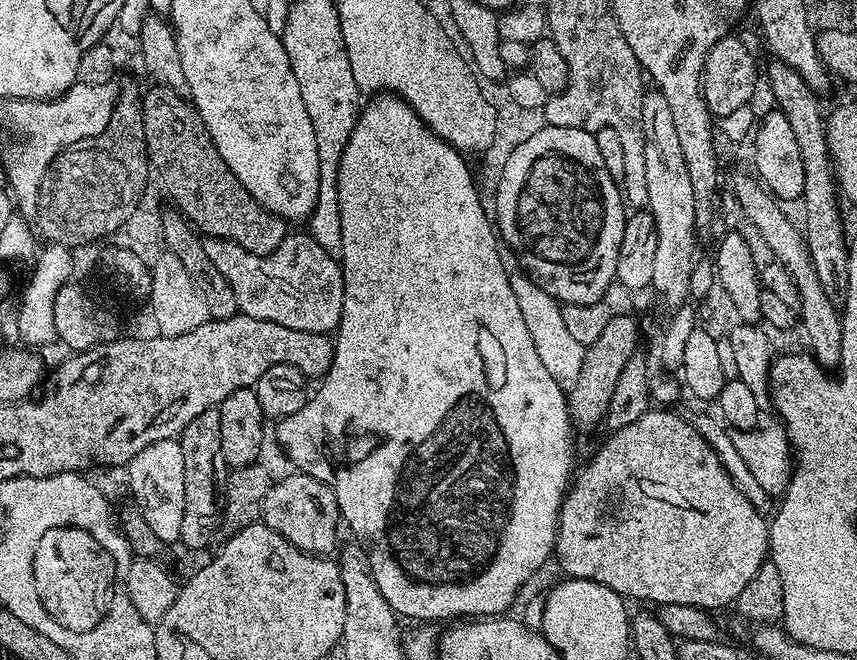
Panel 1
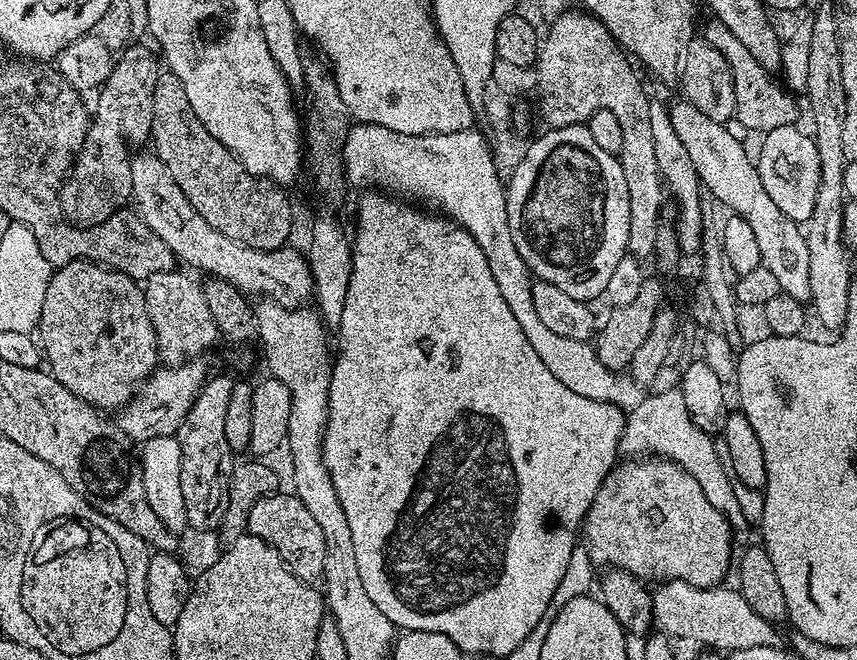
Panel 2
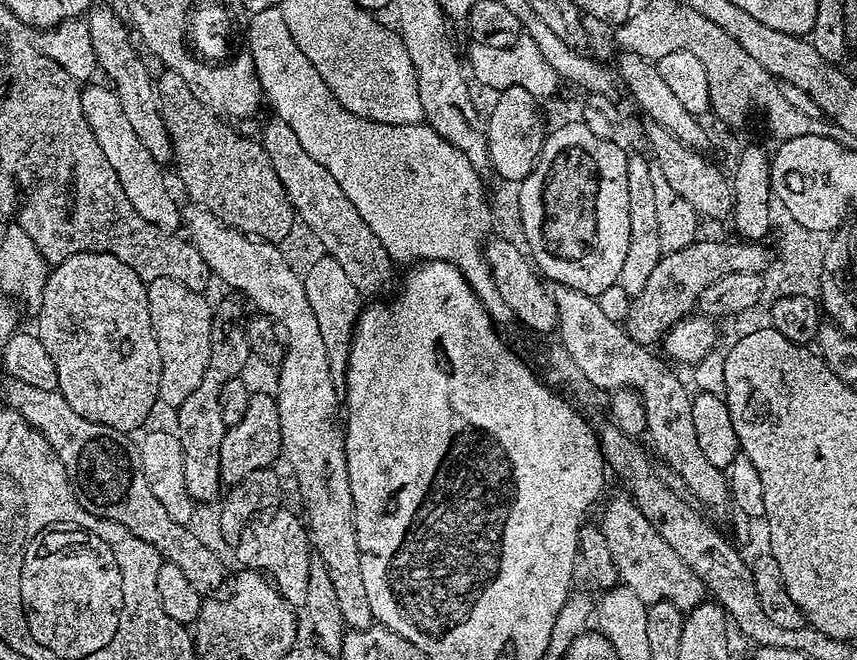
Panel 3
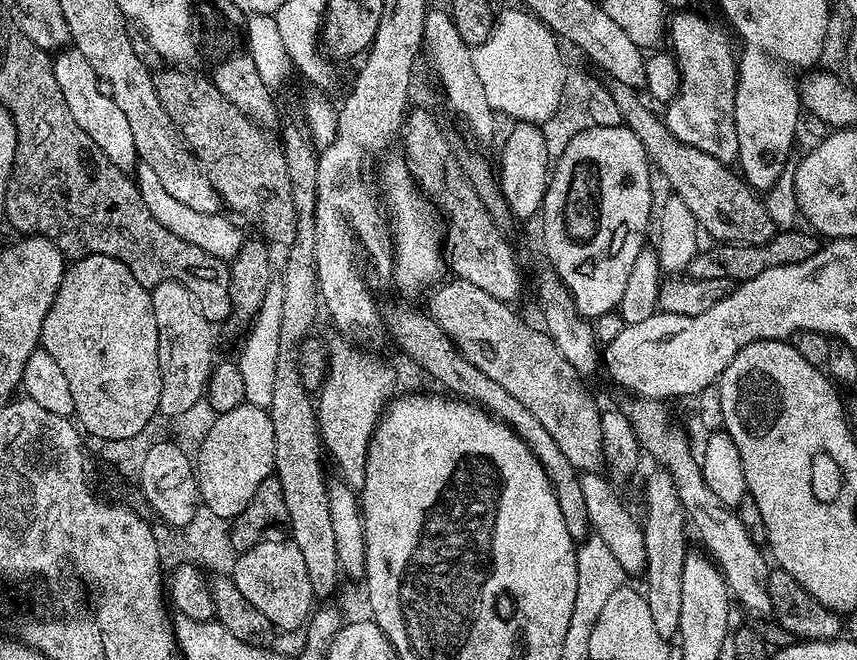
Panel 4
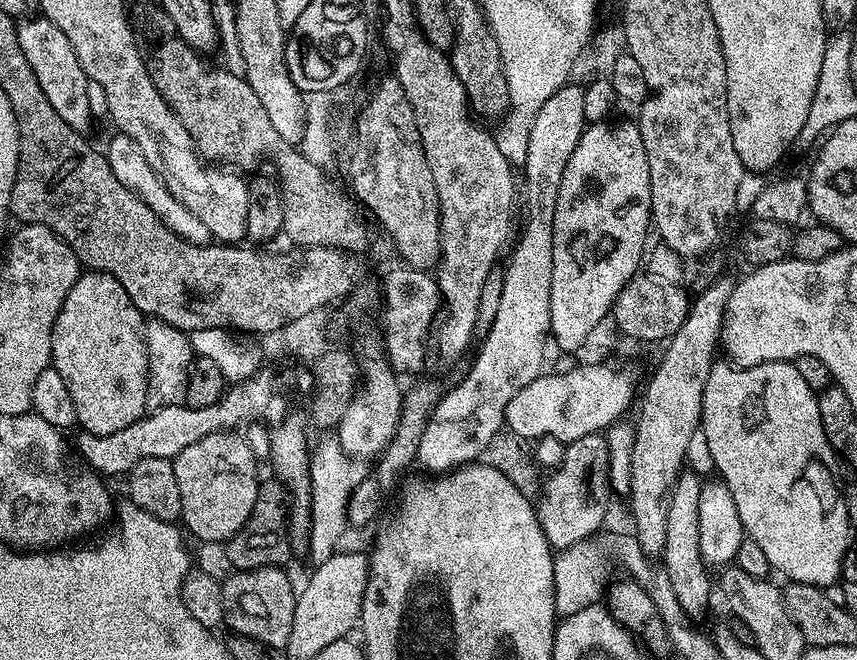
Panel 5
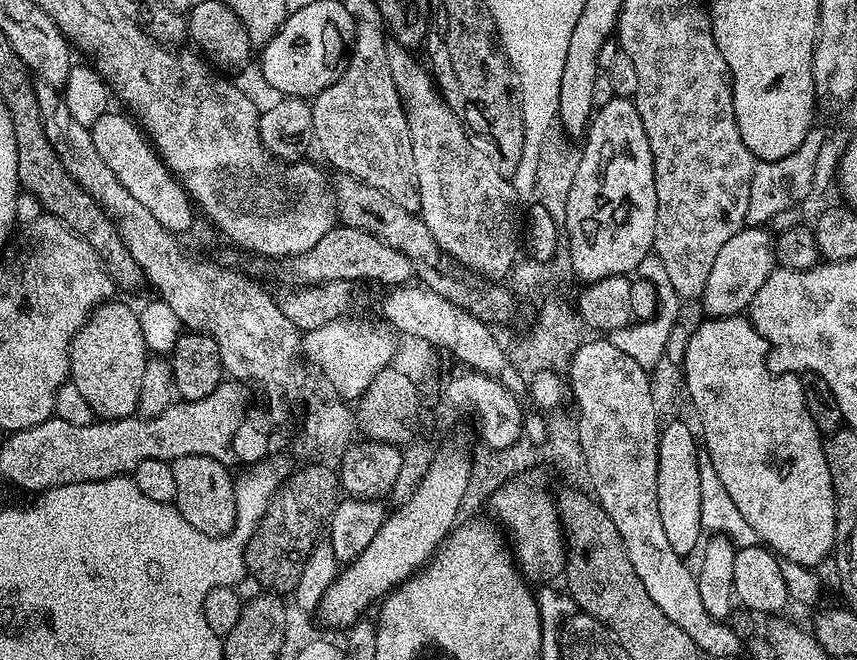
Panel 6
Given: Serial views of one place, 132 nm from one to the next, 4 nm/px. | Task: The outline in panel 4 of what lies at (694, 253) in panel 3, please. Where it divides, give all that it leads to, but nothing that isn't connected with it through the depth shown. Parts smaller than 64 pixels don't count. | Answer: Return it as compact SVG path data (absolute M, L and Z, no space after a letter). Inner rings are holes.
M799 230L791 231L777 231L776 235L771 240L765 242L765 244L726 244L723 242L717 243L716 248L707 250L701 250L696 253L696 257L689 262L686 272L693 280L705 280L706 278L722 278L725 276L727 280L733 282L743 282L750 278L758 278L758 274L762 274L762 270L770 270L774 266L790 266L791 264L797 264L798 262L806 262L806 258L810 258L821 247L821 241L817 239L811 231L803 230L804 232L798 232Z

